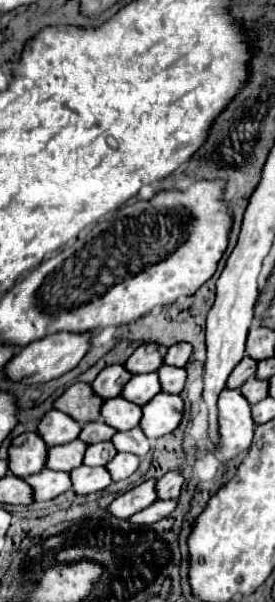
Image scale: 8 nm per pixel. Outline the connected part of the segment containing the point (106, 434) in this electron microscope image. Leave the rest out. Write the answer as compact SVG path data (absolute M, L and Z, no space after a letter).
M94 421L94 423L88 423L82 427L78 439L84 441L86 445L92 445L92 443L100 443L100 441L110 441L114 433L116 433L116 429L104 425L104 421Z

